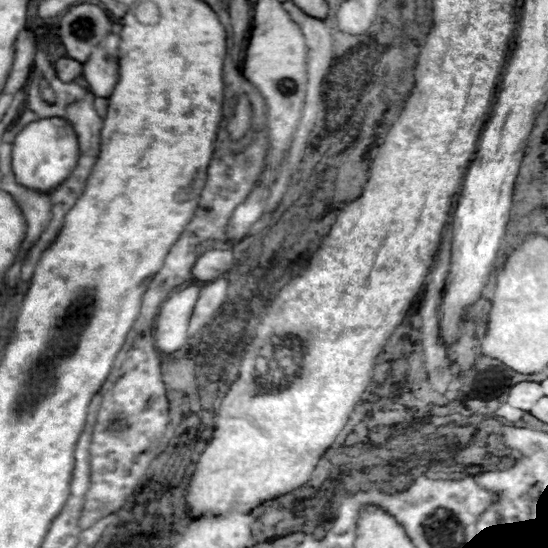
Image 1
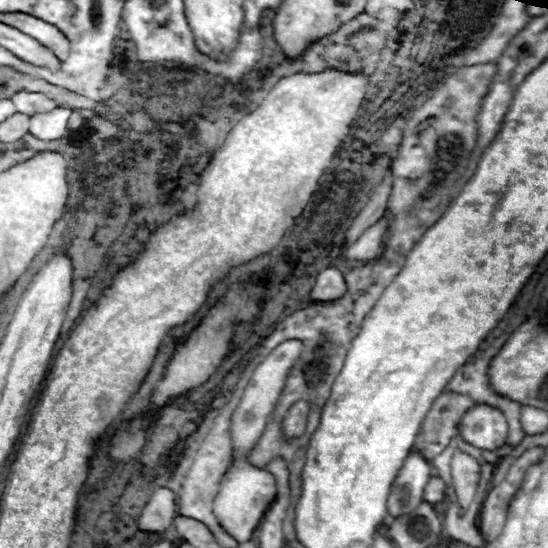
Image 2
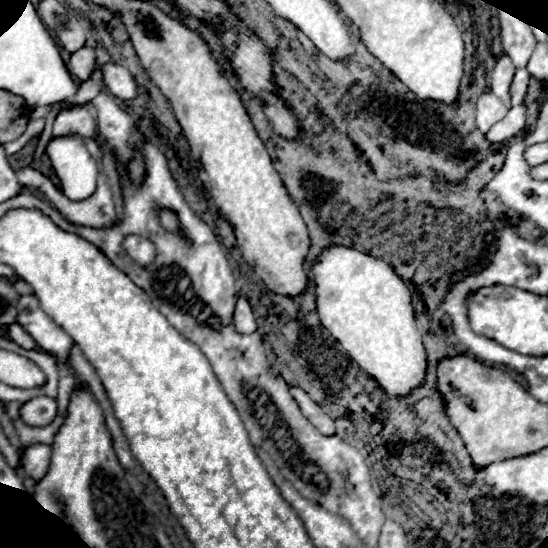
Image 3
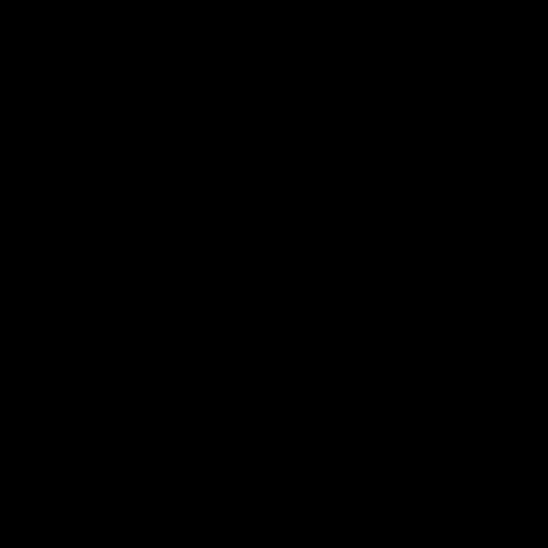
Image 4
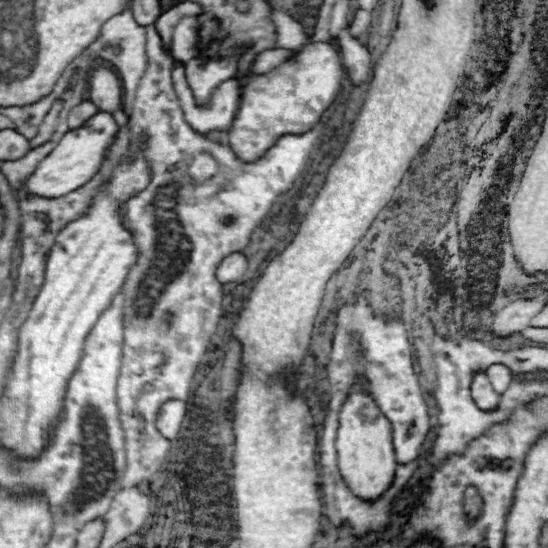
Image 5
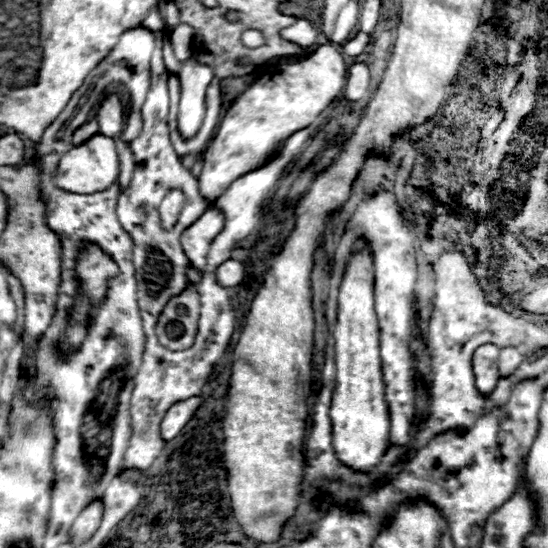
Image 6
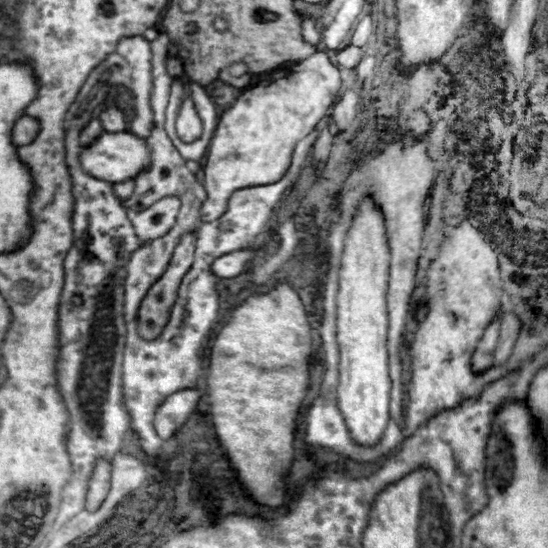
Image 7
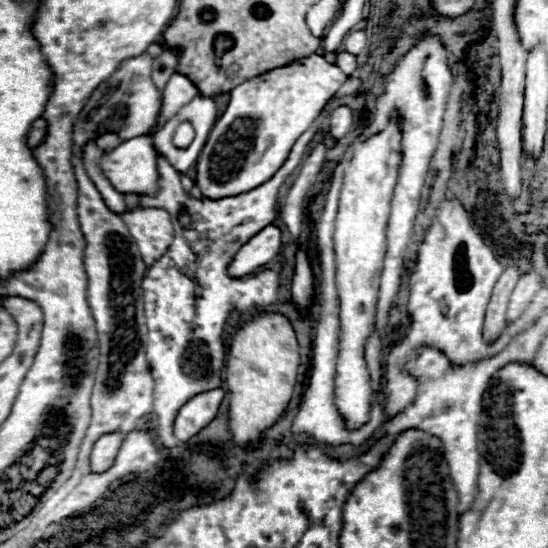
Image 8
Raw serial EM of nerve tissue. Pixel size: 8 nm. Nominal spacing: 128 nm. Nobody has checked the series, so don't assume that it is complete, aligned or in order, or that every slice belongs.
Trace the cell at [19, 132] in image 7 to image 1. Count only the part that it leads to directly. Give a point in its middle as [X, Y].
[44, 153]

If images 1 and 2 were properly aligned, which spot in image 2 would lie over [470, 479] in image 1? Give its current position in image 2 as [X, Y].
[117, 30]

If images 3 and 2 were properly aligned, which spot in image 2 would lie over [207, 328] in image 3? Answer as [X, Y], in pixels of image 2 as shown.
[350, 313]

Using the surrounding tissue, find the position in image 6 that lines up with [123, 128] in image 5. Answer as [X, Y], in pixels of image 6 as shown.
[121, 137]

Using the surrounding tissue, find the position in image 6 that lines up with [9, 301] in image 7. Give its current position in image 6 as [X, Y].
[24, 304]

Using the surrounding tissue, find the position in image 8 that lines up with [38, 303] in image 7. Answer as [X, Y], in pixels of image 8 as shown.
[61, 306]

